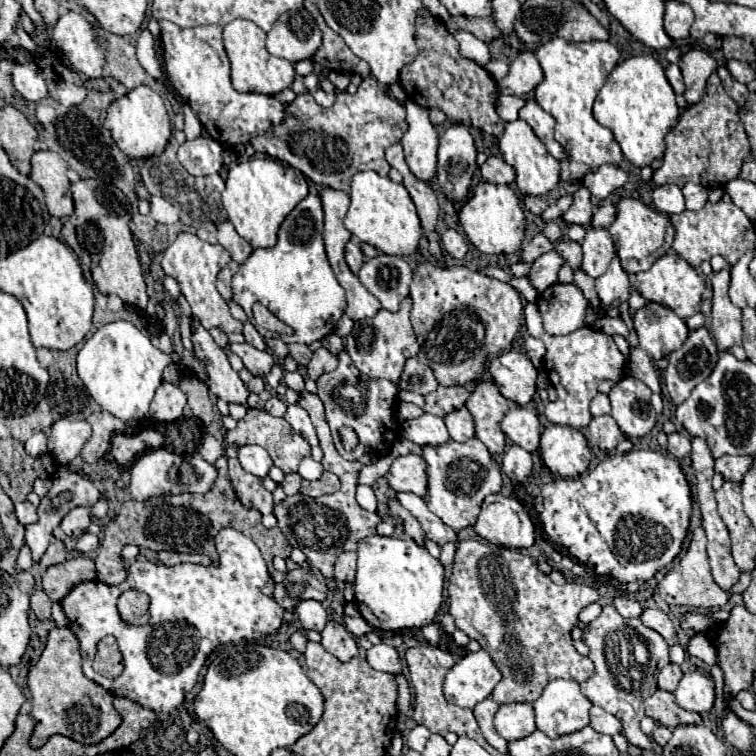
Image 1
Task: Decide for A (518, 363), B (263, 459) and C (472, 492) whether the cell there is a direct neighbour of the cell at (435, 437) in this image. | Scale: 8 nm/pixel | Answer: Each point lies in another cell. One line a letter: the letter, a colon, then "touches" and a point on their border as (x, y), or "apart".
A: apart
B: apart
C: touches (435, 445)

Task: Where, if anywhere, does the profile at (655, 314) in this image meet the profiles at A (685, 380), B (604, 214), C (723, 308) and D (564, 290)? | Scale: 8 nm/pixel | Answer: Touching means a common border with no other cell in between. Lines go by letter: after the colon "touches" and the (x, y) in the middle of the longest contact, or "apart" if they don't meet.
A: touches (680, 346)
B: apart
C: apart
D: apart

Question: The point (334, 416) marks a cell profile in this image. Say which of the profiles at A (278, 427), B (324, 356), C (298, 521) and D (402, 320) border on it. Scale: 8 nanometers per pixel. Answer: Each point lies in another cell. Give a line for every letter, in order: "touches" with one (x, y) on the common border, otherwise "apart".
A: apart
B: touches (329, 371)
C: touches (330, 431)
D: touches (366, 374)

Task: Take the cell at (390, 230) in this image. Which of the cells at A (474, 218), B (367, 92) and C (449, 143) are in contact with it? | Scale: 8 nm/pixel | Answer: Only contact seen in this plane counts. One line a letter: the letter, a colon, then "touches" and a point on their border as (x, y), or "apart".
A: apart
B: touches (364, 170)
C: apart

